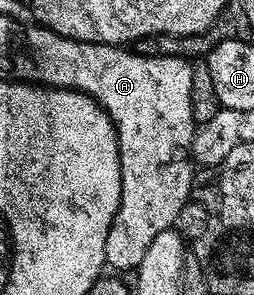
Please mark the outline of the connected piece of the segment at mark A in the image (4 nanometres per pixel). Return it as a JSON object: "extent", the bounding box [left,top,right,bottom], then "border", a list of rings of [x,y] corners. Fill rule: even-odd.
{"extent":[30,27,197,269],"border":[[[43,27],[38,28],[30,33],[30,46],[38,46],[38,54],[42,58],[42,62],[37,64],[39,71],[34,80],[43,82],[45,85],[54,88],[71,88],[78,92],[84,92],[87,96],[95,99],[96,103],[107,112],[112,125],[116,128],[116,141],[120,147],[120,169],[122,170],[122,194],[120,195],[120,205],[116,211],[114,222],[110,226],[110,230],[106,234],[106,250],[104,251],[104,263],[110,269],[112,268],[132,268],[139,269],[142,258],[146,254],[146,250],[150,246],[150,242],[154,242],[154,238],[158,234],[162,234],[162,230],[173,227],[180,216],[180,211],[184,208],[184,203],[188,200],[188,195],[194,192],[194,176],[192,180],[193,161],[190,159],[190,149],[192,146],[192,135],[196,133],[197,125],[192,119],[192,69],[191,63],[187,64],[180,56],[143,56],[140,52],[128,52],[127,47],[117,46],[114,44],[91,44],[90,42],[82,42],[81,40],[65,40],[59,36],[57,32],[50,32]]]}

